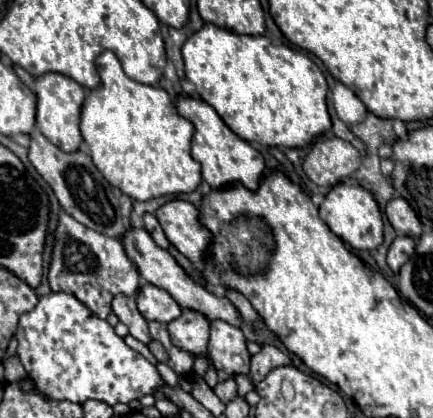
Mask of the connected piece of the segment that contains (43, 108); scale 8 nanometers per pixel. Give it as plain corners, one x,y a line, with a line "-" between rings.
46,73
36,79
38,97
38,111
36,111
36,129
56,147
60,147
66,153
78,151
82,145
82,133
80,133
80,113
86,99
86,91
82,85
72,81
66,75
60,73

